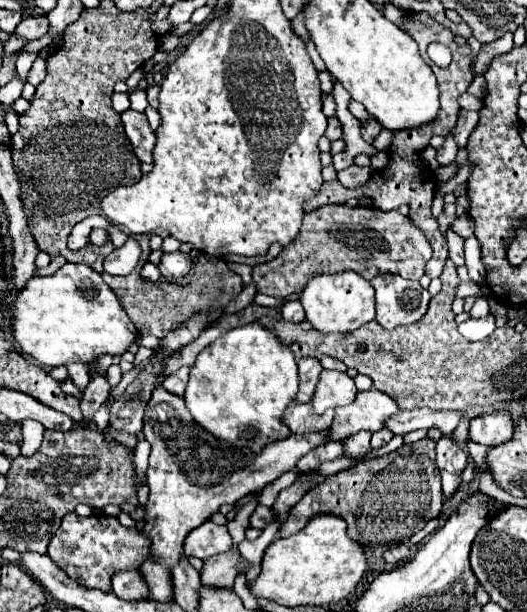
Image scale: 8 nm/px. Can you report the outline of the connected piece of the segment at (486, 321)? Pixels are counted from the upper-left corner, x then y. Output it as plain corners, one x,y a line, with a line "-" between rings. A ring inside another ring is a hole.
492,314
484,316
484,318
468,318
466,322
462,322
462,324
458,326
458,332
460,332
466,340
470,340
470,342
484,340
484,338
488,338
488,336
494,332
494,328
496,328
496,326
492,326
492,320
494,320

